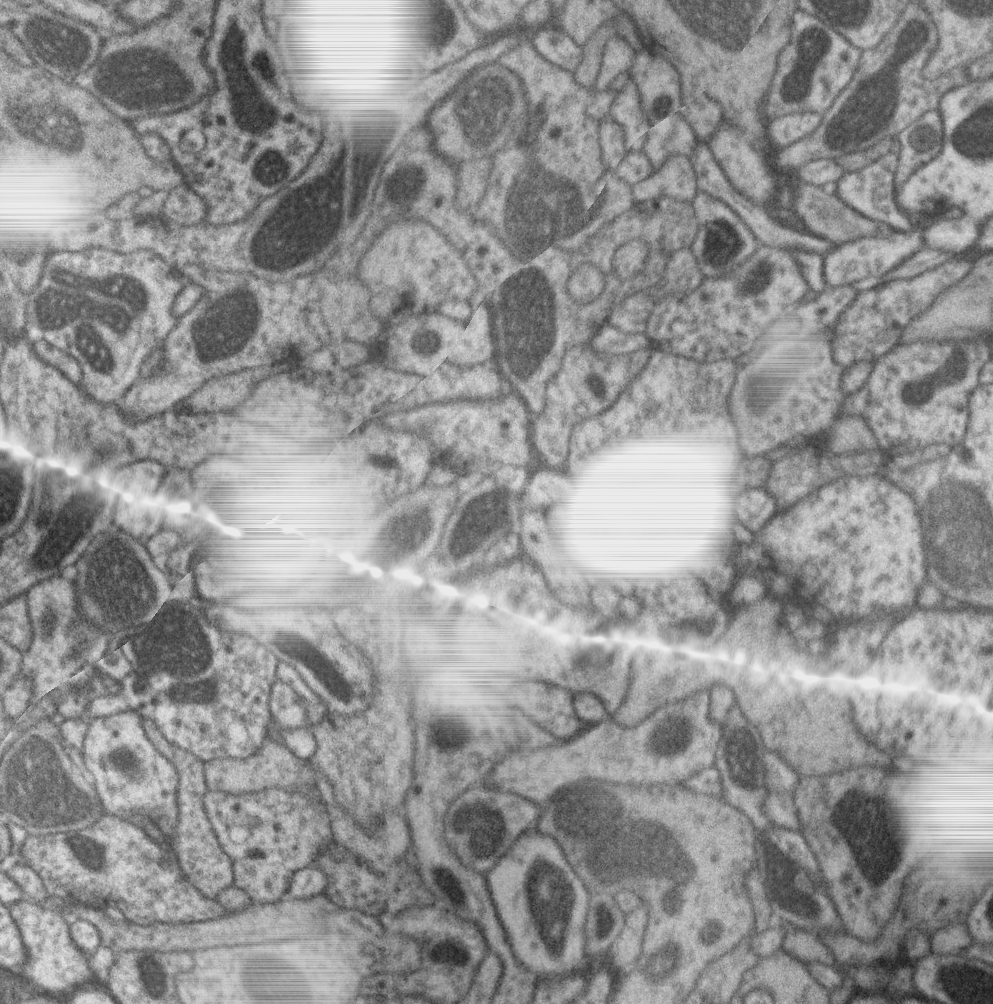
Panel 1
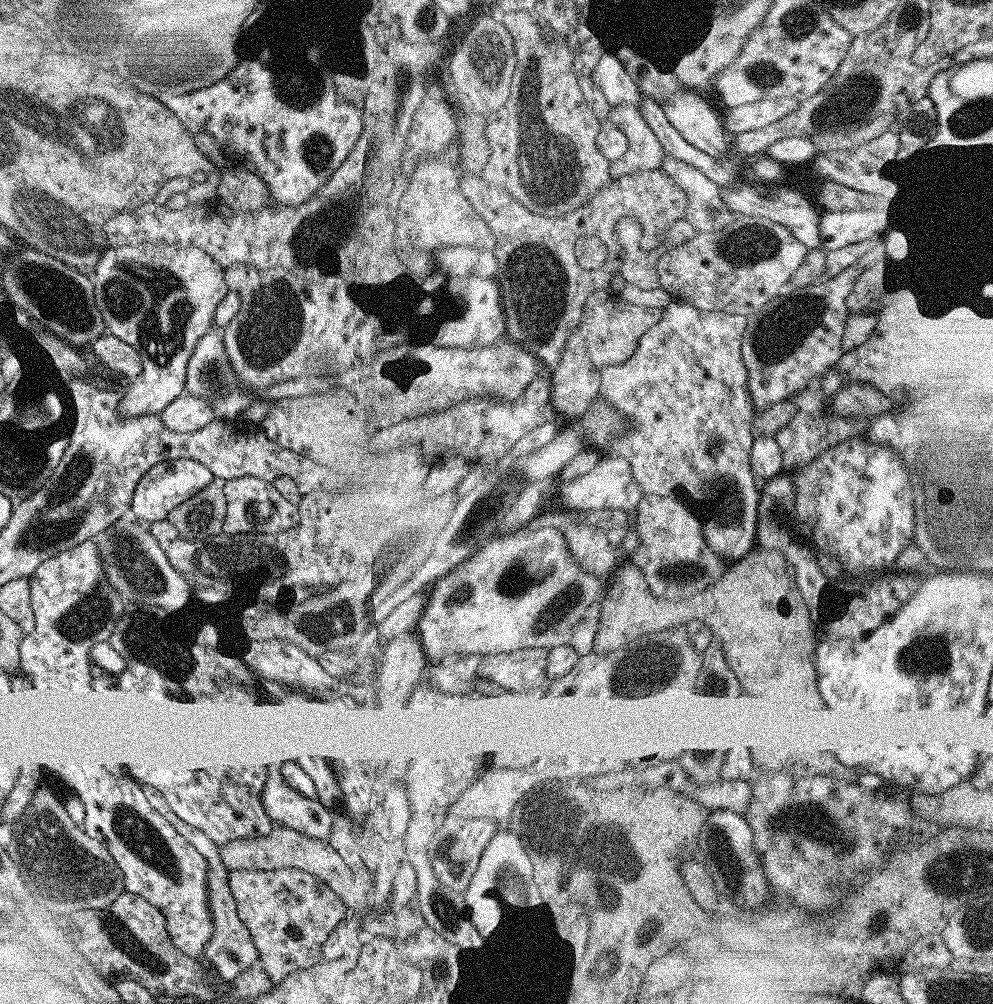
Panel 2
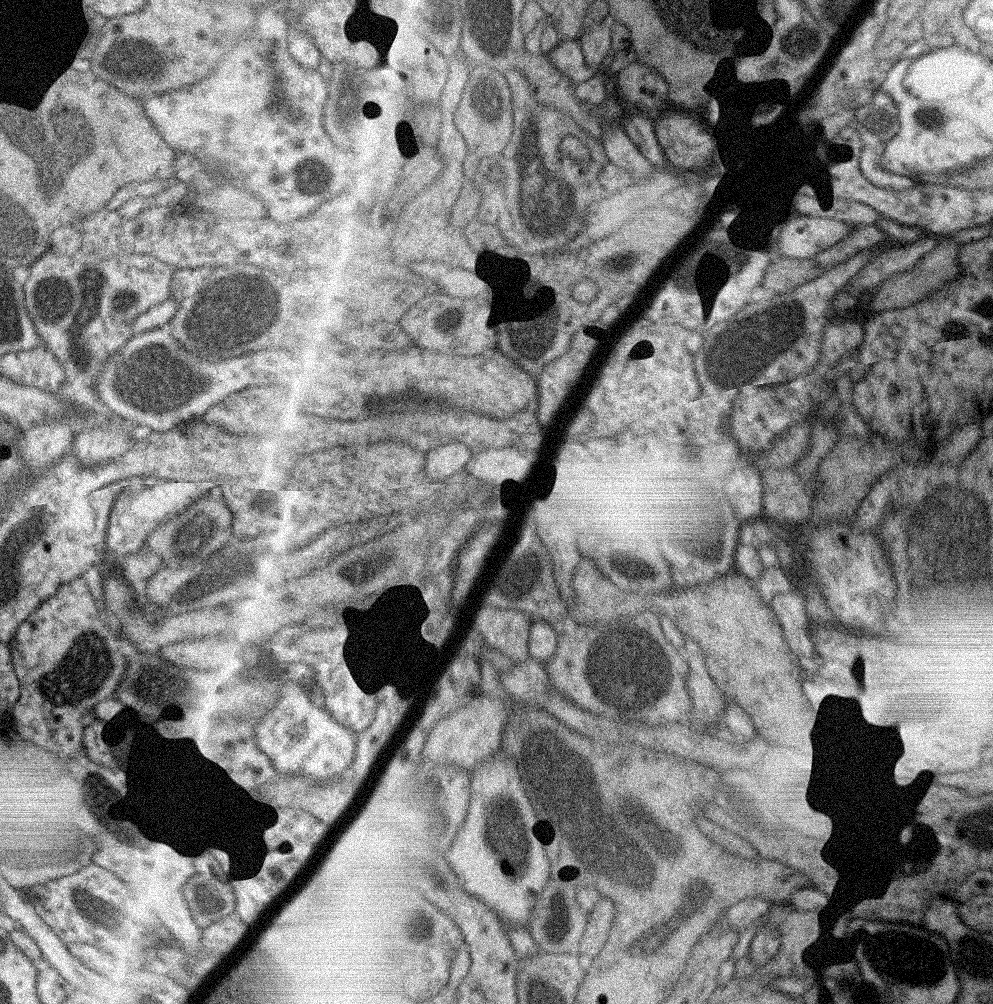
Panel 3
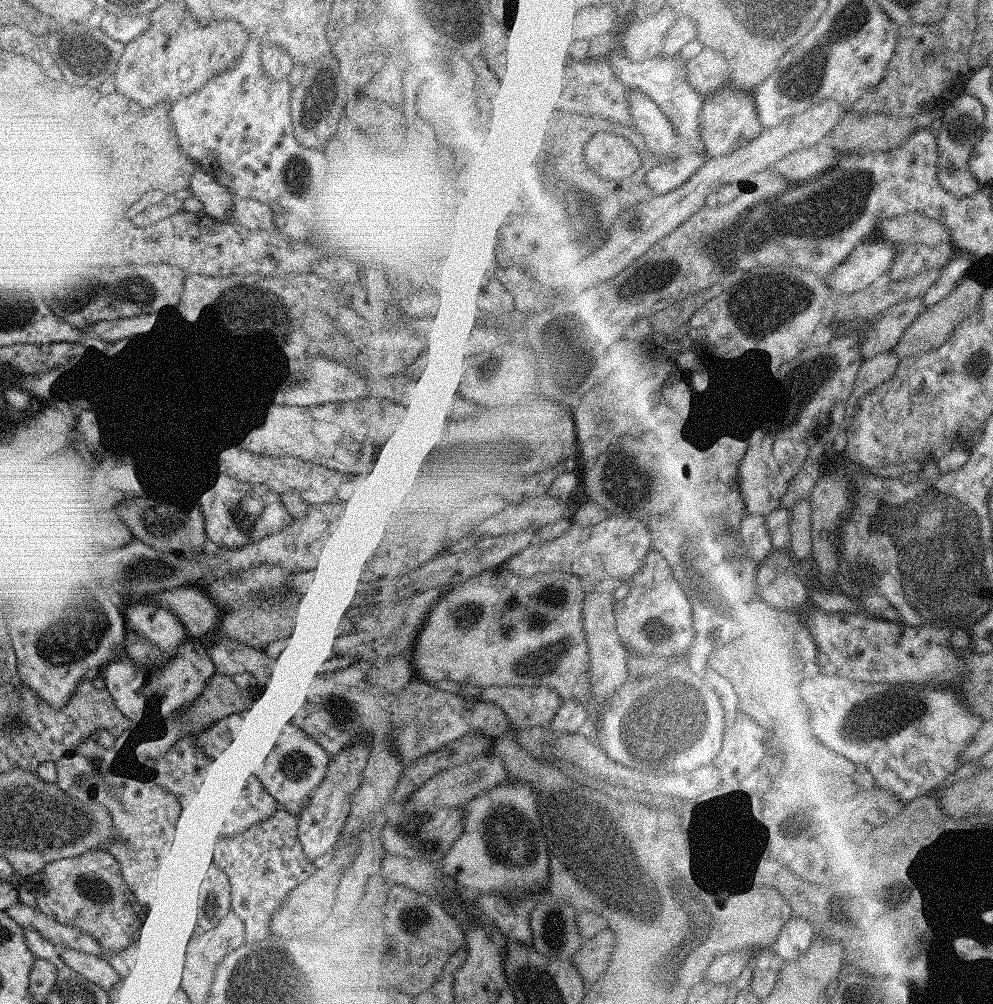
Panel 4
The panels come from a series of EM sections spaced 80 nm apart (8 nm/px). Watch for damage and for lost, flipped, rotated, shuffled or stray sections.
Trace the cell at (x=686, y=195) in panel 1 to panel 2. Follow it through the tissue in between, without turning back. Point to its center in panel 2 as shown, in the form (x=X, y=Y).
(x=647, y=151)

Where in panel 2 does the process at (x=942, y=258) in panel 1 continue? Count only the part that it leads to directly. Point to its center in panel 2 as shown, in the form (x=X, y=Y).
(x=801, y=334)

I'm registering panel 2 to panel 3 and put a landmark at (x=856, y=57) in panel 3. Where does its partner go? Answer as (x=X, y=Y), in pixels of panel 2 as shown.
(x=897, y=64)

